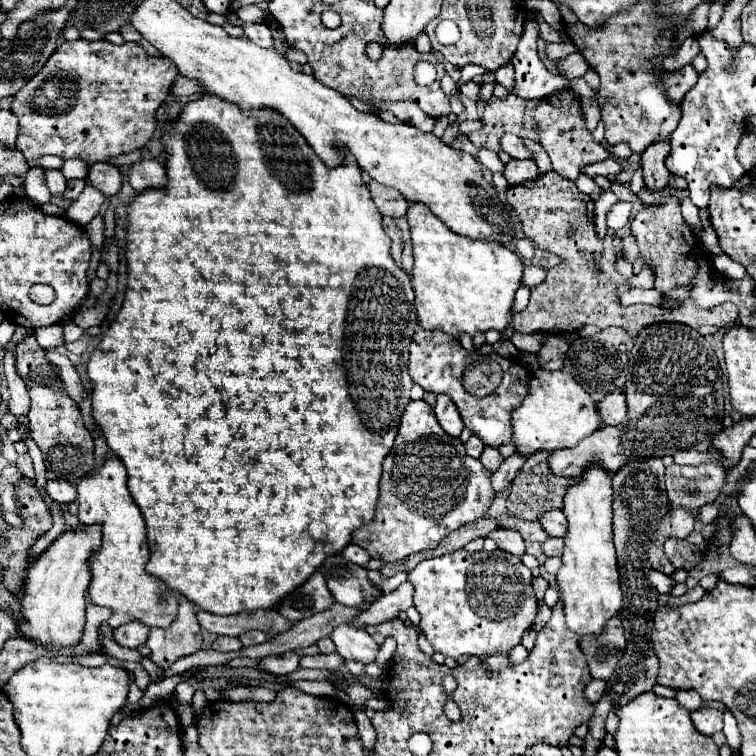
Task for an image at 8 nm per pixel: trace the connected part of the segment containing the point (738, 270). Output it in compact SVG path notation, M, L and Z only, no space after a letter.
M720 253L718 257L714 257L714 267L718 269L720 275L730 277L730 279L744 279L746 277L746 269L736 261L730 261L730 257L726 253Z

